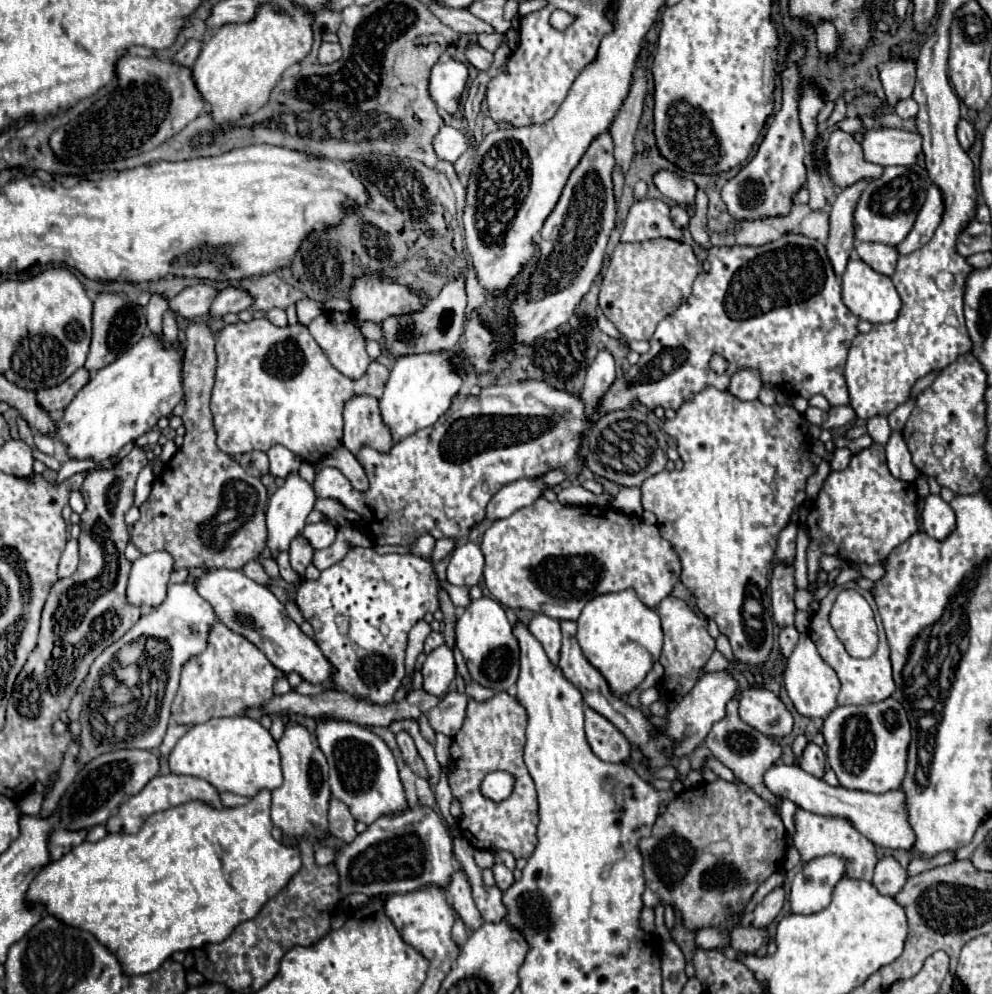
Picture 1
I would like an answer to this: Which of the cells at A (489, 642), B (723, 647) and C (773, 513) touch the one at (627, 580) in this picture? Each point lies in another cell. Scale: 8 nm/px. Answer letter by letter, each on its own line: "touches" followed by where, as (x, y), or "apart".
A: touches (495, 599)
B: apart
C: touches (673, 549)

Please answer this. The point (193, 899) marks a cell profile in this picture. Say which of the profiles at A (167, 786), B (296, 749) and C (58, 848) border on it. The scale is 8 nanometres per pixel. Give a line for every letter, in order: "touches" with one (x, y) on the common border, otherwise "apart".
A: touches (165, 810)
B: touches (270, 809)
C: touches (68, 851)

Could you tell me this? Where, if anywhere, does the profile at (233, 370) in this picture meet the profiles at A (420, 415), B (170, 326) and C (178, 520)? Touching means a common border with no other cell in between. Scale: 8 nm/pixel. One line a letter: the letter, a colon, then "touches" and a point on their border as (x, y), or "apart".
A: touches (384, 386)
B: apart
C: touches (210, 401)

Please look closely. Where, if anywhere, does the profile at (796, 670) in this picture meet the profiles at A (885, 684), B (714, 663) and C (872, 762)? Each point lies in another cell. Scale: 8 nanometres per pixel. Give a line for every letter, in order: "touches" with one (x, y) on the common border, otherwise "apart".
A: touches (828, 664)
B: apart
C: touches (828, 713)

